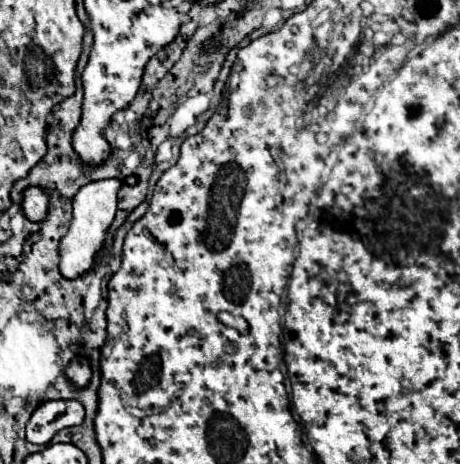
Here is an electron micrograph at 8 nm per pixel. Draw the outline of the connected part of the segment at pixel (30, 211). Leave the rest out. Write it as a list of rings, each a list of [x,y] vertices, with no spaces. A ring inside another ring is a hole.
[[[29,187],[24,191],[22,212],[32,221],[42,221],[46,218],[49,196],[40,187]]]

